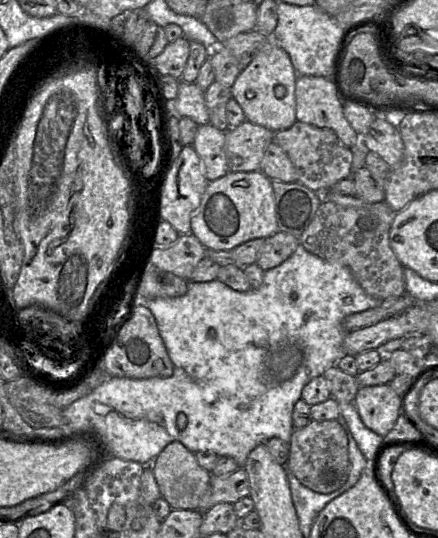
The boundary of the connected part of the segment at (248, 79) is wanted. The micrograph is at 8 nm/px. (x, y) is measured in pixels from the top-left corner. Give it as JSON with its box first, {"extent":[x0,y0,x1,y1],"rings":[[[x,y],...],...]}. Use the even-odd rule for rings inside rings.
{"extent":[231,41,298,132],"rings":[[[268,41],[254,56],[249,65],[241,71],[235,83],[231,87],[232,98],[242,108],[247,121],[265,127],[272,132],[278,132],[290,128],[296,120],[296,97],[295,87],[298,74],[295,71],[289,55],[277,44]],[[277,85],[286,87],[286,95],[282,98],[276,98],[274,88]]]}

